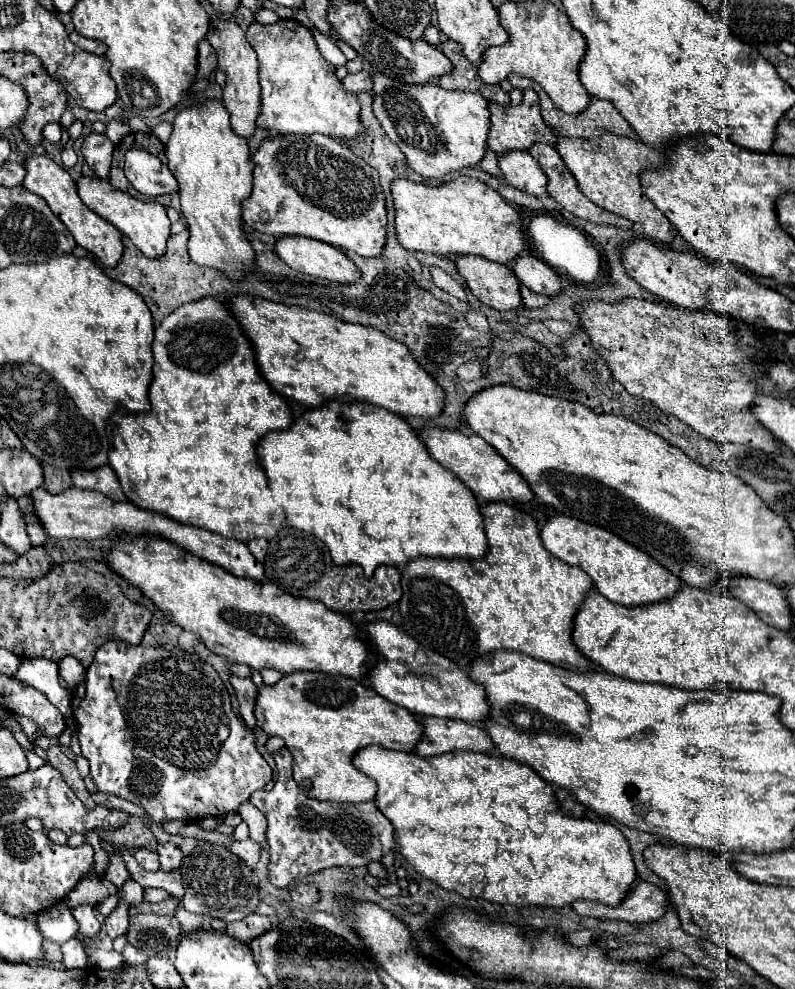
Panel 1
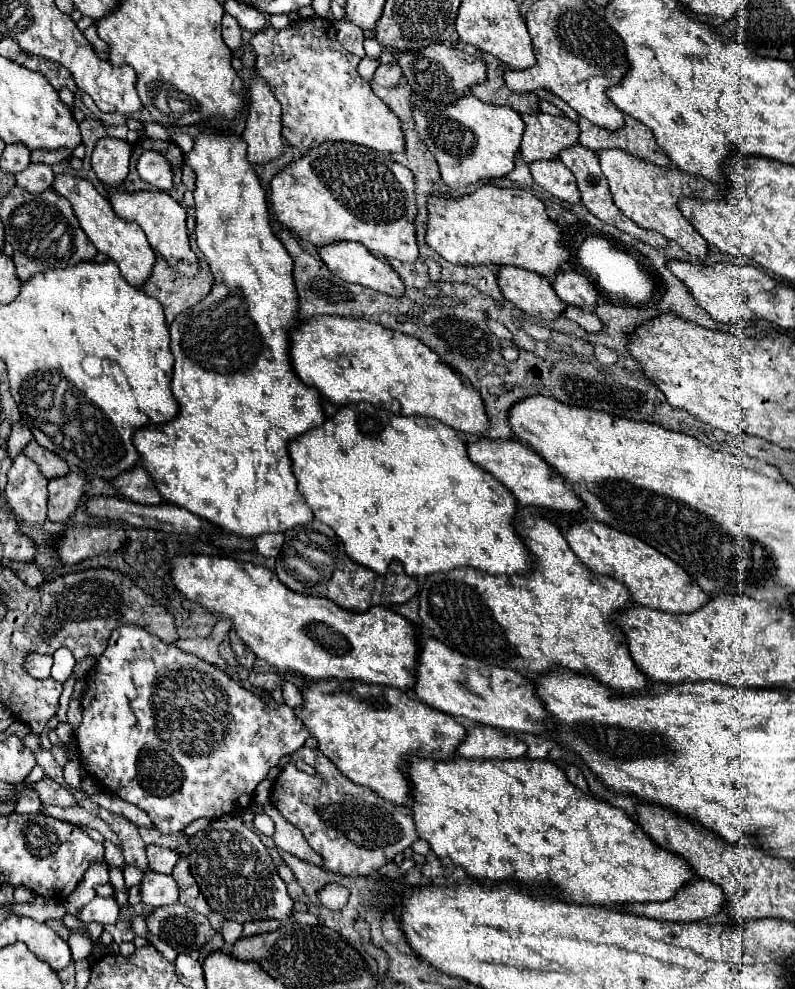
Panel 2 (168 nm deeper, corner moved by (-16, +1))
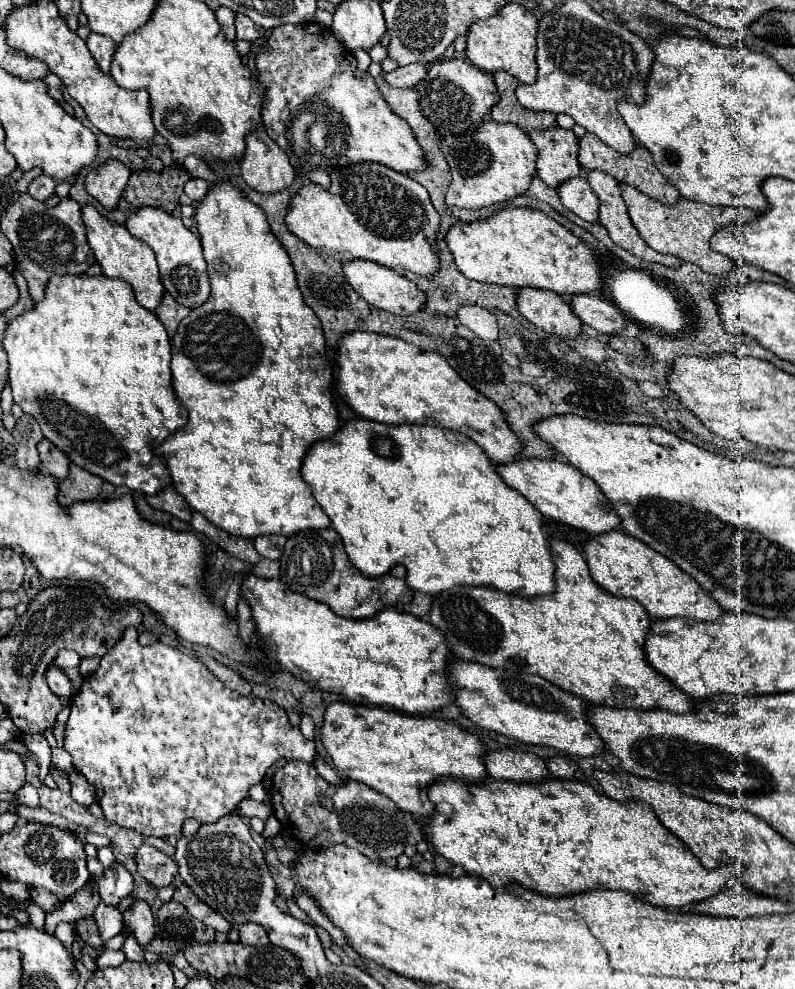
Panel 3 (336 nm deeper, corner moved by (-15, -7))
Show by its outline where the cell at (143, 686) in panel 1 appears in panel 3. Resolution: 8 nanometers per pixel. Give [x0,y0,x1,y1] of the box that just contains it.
[63,627,315,839]

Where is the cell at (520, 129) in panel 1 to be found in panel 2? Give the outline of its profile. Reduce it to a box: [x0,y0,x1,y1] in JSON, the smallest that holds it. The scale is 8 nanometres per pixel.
[520,113,578,163]

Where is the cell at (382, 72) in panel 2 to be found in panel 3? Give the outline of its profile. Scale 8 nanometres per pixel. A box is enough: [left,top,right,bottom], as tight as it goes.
[385,63,427,89]

